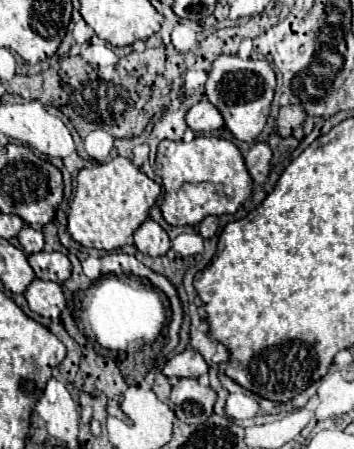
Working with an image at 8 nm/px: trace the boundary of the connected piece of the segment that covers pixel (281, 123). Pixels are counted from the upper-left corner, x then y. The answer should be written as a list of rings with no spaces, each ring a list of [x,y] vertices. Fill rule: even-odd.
[[[284,106],[280,108],[280,114],[278,114],[278,120],[276,120],[276,130],[280,136],[292,136],[292,132],[296,128],[302,126],[306,114],[300,106]]]

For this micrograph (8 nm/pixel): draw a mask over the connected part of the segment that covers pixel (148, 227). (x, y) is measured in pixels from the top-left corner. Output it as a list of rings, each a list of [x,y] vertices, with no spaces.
[[[148,218],[136,232],[134,232],[134,246],[148,256],[162,256],[170,250],[170,238],[166,230]]]

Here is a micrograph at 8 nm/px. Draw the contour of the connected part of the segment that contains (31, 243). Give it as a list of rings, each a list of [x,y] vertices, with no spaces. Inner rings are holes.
[[[24,226],[18,232],[18,242],[20,242],[20,246],[24,248],[26,254],[34,254],[34,252],[40,252],[44,248],[44,236],[42,236],[42,232],[34,230],[32,226]]]

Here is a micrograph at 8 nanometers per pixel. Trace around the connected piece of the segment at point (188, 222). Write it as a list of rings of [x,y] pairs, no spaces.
[[[196,136],[192,142],[174,142],[174,140],[162,140],[158,146],[158,156],[154,164],[156,174],[162,178],[164,184],[164,202],[160,206],[164,220],[170,226],[196,226],[200,220],[208,214],[220,216],[220,214],[234,214],[250,196],[252,196],[252,178],[244,166],[244,158],[240,150],[222,138],[210,136]]]

